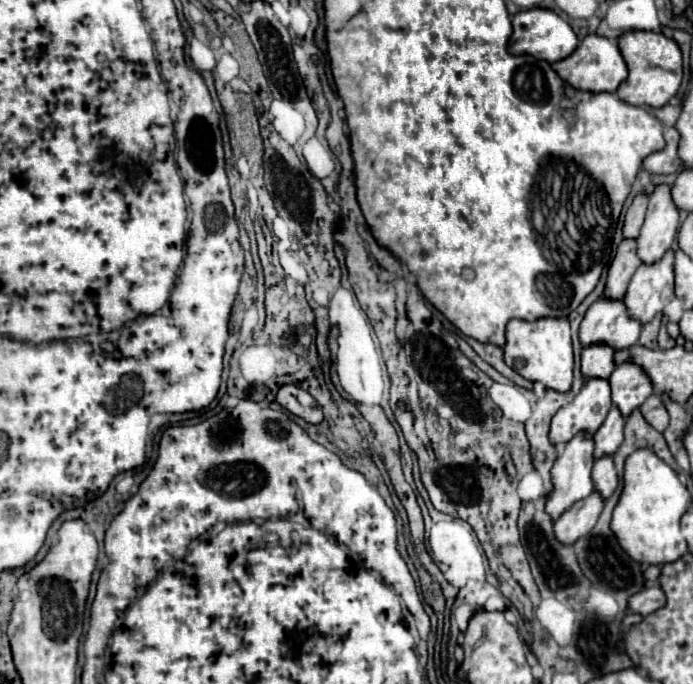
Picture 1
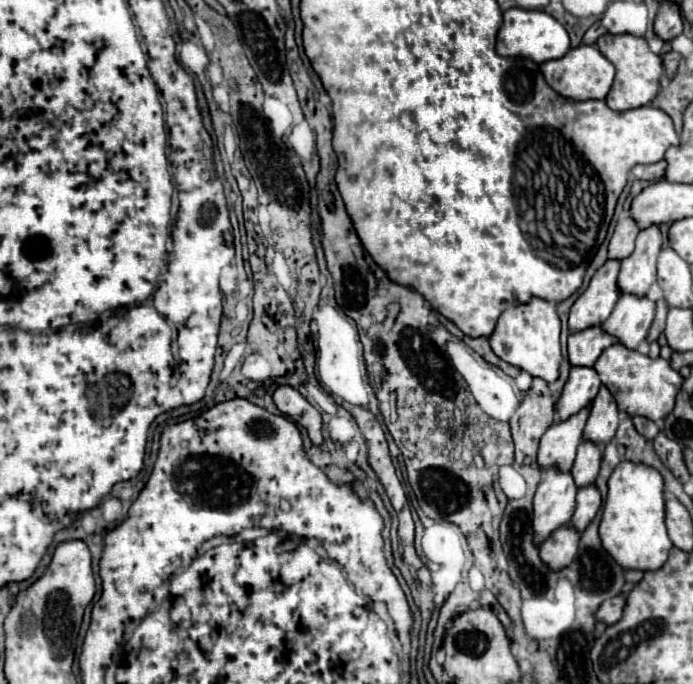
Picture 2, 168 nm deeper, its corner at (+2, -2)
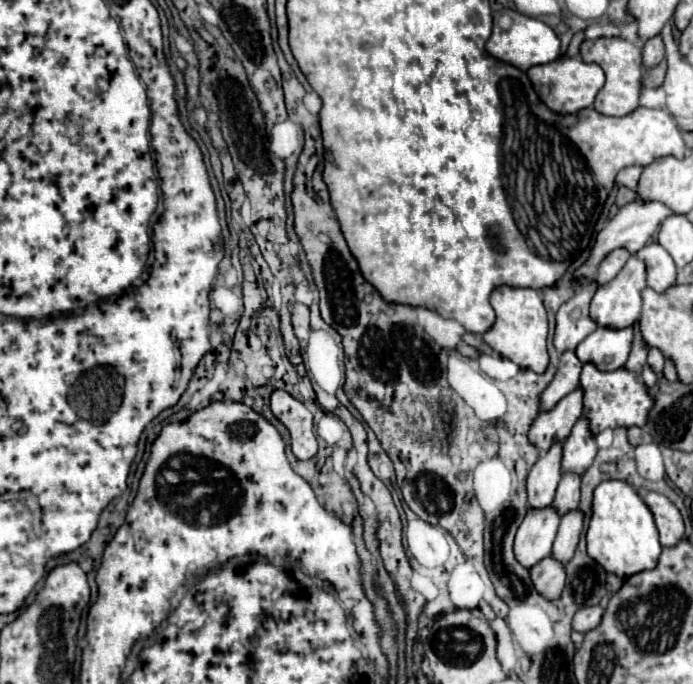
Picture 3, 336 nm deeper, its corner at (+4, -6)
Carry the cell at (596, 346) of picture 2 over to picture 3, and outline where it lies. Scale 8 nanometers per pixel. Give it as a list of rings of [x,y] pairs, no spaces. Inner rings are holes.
[[[564,352],[560,356],[560,364],[558,364],[556,376],[544,388],[544,392],[540,394],[540,408],[538,408],[538,412],[552,410],[566,394],[576,390],[578,388],[580,370],[582,370],[582,362],[576,358],[576,354],[574,352]]]

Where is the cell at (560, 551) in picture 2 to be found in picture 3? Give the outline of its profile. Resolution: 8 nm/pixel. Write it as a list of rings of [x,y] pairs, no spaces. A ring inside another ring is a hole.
[[[552,556],[538,562],[530,570],[530,578],[532,578],[534,590],[546,600],[556,600],[562,596],[566,572],[564,572],[564,566],[560,566],[560,562],[556,562]]]

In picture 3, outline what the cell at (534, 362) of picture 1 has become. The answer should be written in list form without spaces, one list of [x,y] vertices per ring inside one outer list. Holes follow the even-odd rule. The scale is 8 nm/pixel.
[[[498,286],[490,296],[490,304],[496,312],[496,322],[488,332],[482,334],[484,342],[500,356],[506,356],[512,362],[516,362],[520,368],[544,372],[548,366],[548,352],[546,352],[548,318],[542,304],[542,294],[532,288]]]

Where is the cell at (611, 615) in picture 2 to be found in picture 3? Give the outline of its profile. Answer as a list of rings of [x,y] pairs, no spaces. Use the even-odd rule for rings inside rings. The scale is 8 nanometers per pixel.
[[[590,606],[590,608],[582,608],[574,614],[574,620],[572,620],[572,630],[576,632],[582,632],[586,634],[588,630],[596,628],[600,624],[600,618],[602,618],[602,608],[600,606]]]

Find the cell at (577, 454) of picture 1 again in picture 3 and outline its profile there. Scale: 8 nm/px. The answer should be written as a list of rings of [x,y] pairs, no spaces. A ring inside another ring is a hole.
[[[552,506],[544,510],[528,510],[514,540],[514,556],[524,568],[530,570],[552,552],[558,524],[560,516]]]

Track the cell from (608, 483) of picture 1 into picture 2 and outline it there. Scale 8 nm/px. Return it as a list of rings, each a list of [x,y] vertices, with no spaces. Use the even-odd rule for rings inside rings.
[[[588,484],[578,490],[578,510],[574,512],[574,518],[570,520],[570,526],[574,526],[578,532],[584,532],[584,528],[592,522],[596,512],[600,510],[602,494],[596,484]]]

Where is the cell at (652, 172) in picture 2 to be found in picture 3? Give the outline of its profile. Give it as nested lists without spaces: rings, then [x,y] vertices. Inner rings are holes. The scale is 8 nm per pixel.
[[[630,166],[630,168],[624,168],[618,172],[616,176],[616,184],[618,186],[626,186],[626,188],[636,188],[636,182],[642,174],[642,168],[640,166]]]

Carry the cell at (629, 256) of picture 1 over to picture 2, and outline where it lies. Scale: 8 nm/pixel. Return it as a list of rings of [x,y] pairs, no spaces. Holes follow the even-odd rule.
[[[608,260],[588,284],[588,290],[570,308],[570,332],[584,330],[586,326],[602,324],[620,298],[618,288],[620,260]]]

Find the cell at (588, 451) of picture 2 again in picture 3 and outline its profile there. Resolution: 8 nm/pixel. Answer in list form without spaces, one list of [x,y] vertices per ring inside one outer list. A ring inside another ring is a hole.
[[[564,474],[558,484],[552,508],[560,516],[564,516],[566,512],[576,510],[578,502],[580,502],[580,476],[578,474]]]

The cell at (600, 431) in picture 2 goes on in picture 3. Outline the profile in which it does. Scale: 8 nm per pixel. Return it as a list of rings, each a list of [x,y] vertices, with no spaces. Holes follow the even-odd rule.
[[[580,418],[562,444],[562,472],[584,474],[594,462],[596,452],[598,448],[594,442],[594,434],[588,430],[586,418]]]

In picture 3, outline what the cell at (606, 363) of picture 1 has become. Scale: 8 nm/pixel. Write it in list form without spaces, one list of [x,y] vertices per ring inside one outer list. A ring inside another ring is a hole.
[[[574,390],[568,396],[564,396],[554,410],[542,412],[530,426],[528,440],[540,450],[546,452],[554,442],[564,442],[576,424],[576,420],[582,416],[582,390]]]

